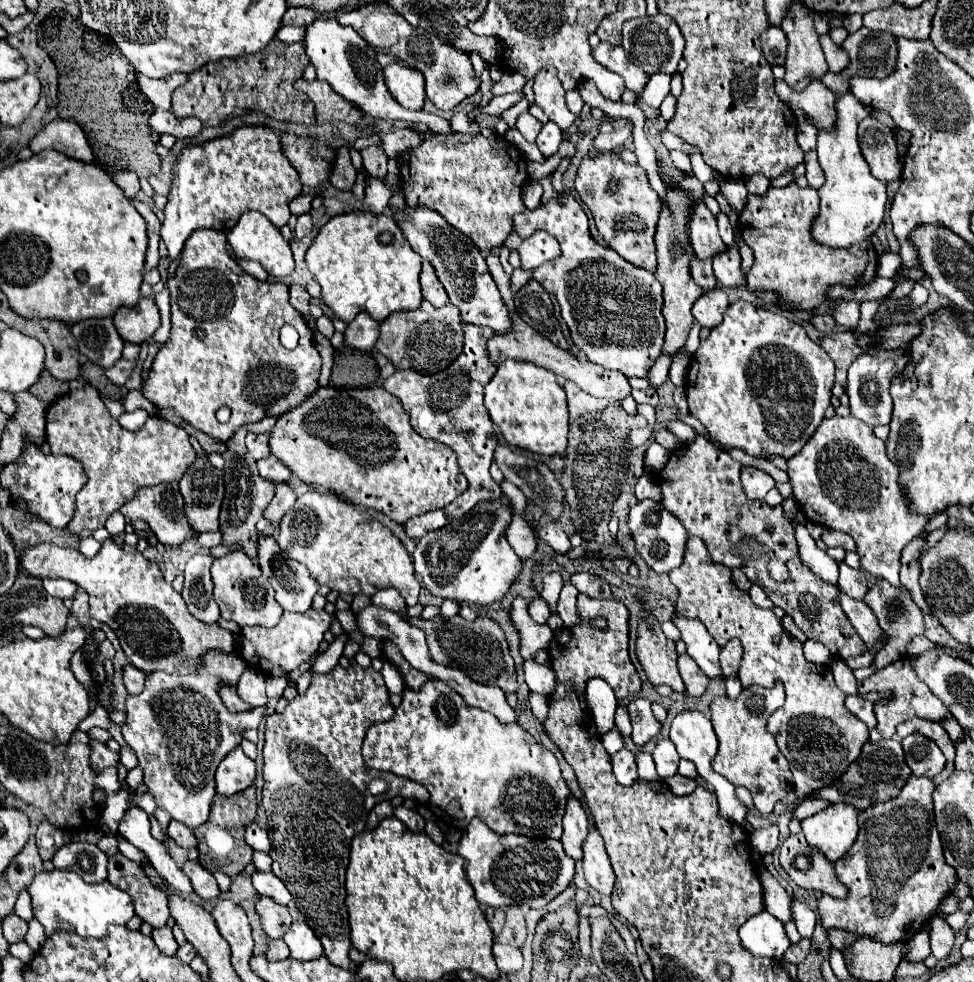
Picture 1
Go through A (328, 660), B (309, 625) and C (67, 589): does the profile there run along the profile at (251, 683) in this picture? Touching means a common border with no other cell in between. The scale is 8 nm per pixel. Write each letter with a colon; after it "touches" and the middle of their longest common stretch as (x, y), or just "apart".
A: apart
B: touches (262, 670)
C: apart

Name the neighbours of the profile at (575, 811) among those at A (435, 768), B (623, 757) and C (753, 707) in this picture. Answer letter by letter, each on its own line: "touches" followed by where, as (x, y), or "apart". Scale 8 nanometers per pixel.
A: touches (563, 815)
B: apart
C: apart

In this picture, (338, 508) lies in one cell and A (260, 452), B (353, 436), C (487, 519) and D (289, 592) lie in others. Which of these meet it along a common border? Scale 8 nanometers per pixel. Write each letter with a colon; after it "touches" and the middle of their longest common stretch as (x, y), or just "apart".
A: apart
B: touches (333, 493)
C: touches (414, 570)
D: touches (297, 561)

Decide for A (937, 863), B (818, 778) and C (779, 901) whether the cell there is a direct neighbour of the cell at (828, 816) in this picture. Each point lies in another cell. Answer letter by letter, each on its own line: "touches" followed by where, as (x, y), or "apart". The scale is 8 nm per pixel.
A: touches (854, 840)
B: apart
C: apart

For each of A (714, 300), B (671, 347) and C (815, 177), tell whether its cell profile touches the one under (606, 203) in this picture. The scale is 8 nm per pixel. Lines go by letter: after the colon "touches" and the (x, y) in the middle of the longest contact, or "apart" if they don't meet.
A: apart
B: touches (654, 238)
C: apart

